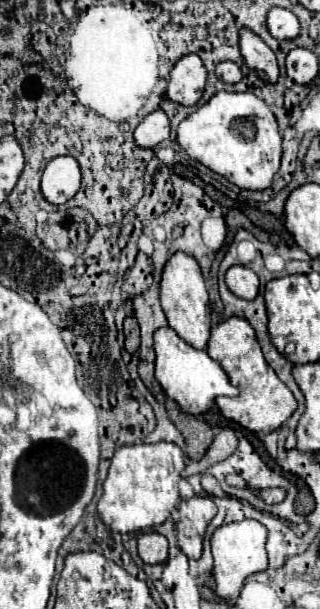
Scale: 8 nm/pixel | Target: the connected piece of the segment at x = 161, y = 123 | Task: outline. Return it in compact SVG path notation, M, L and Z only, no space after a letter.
M164 111L150 113L134 131L134 141L140 147L156 147L166 139L170 139L170 121Z

